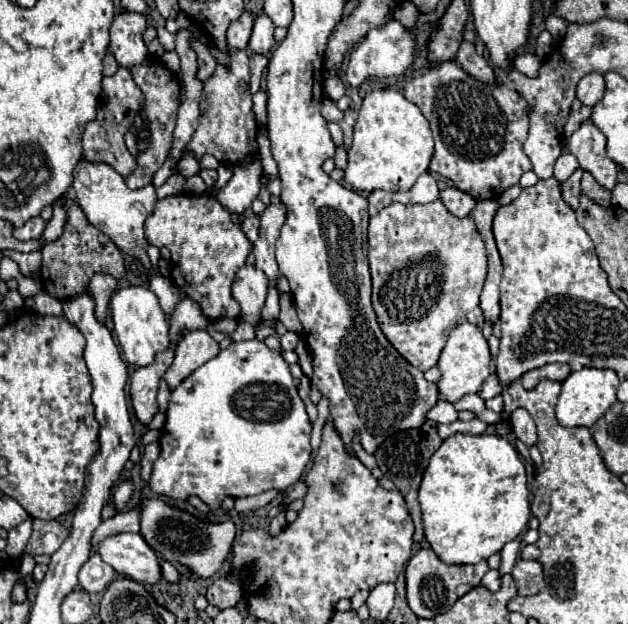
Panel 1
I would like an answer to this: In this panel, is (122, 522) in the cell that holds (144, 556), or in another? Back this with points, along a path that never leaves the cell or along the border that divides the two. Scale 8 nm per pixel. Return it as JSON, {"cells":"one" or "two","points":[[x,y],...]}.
{"cells":"two","points":[[96,552],[96,548],[99,546],[100,540],[106,539],[107,537],[112,537],[113,535],[118,535],[119,533],[140,533]]}

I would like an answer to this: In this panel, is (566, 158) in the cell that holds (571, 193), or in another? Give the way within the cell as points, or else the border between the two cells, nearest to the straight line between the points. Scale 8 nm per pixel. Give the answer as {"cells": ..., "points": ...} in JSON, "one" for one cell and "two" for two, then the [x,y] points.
{"cells":"two","points":[[561,184],[567,181],[567,179],[578,168],[580,168]]}

